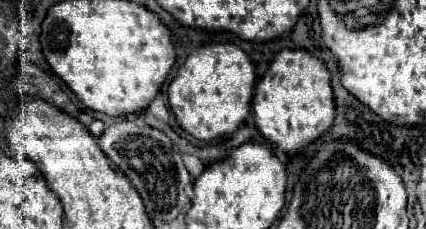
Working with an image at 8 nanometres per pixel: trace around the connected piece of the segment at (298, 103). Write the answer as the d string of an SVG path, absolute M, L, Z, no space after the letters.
M282 48L270 62L264 76L256 82L252 112L258 130L286 154L300 152L306 144L322 136L334 122L334 100L330 70L308 50Z

